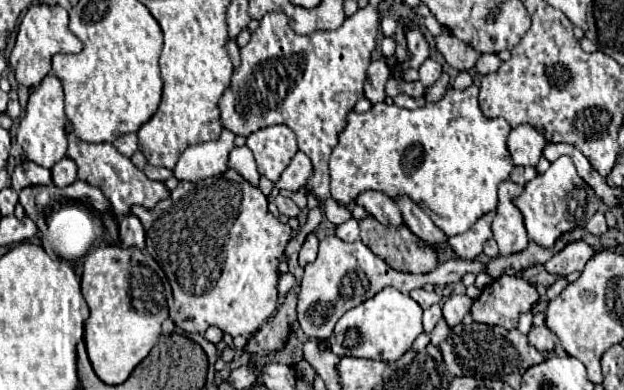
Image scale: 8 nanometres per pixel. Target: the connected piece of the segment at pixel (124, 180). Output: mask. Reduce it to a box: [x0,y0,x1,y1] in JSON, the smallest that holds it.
[67,123,171,217]

